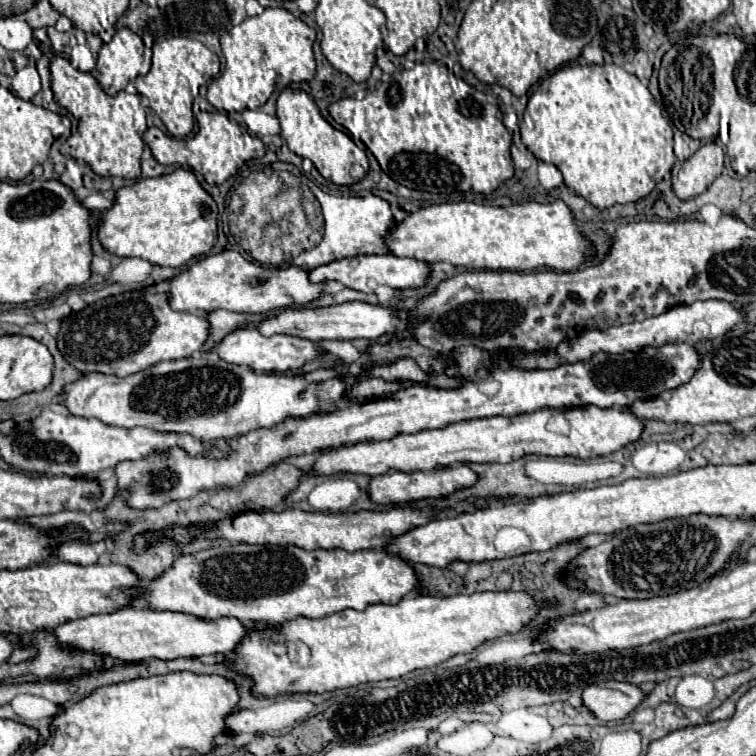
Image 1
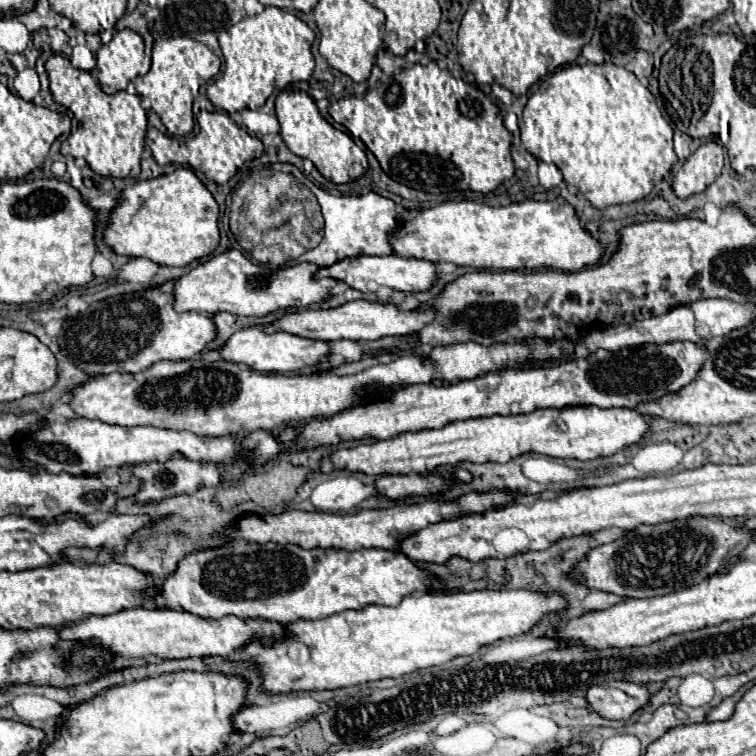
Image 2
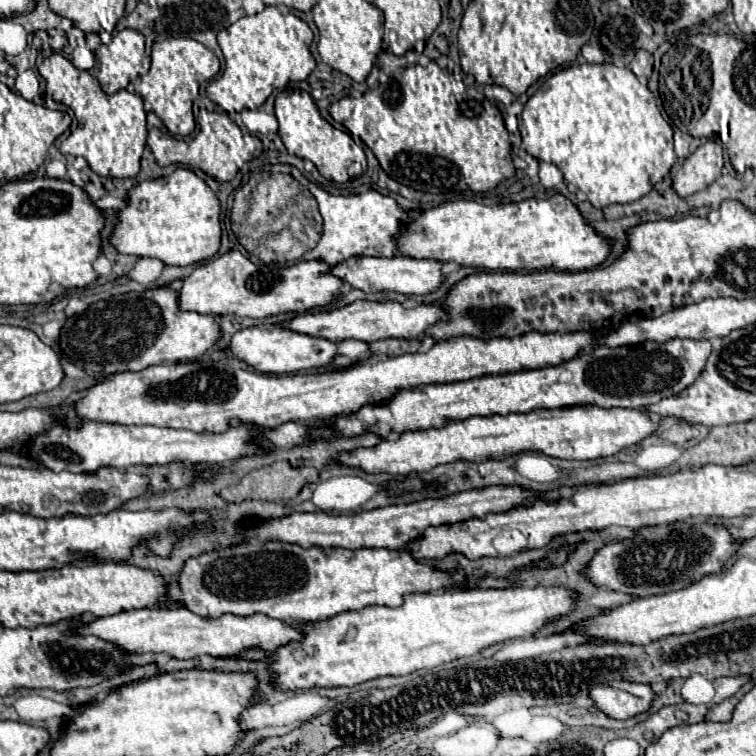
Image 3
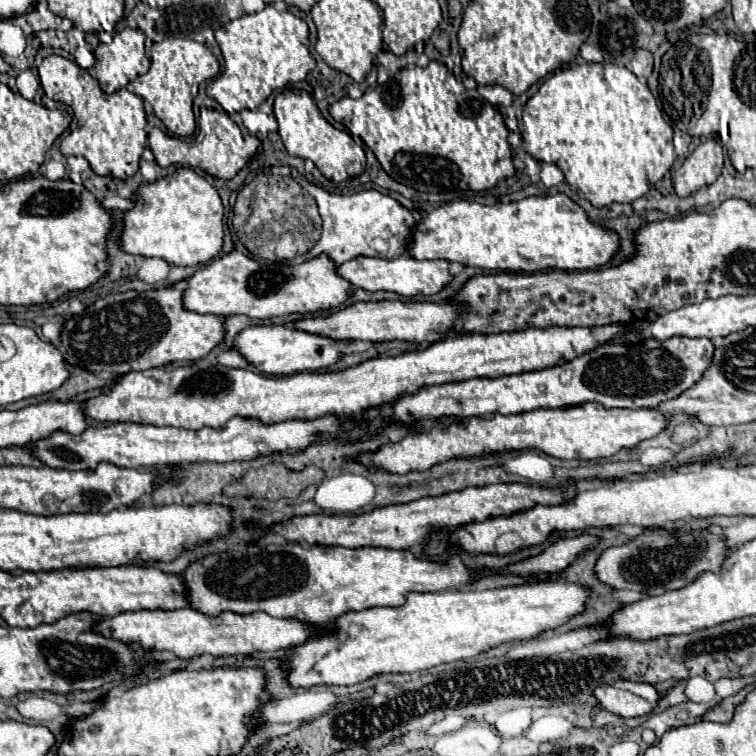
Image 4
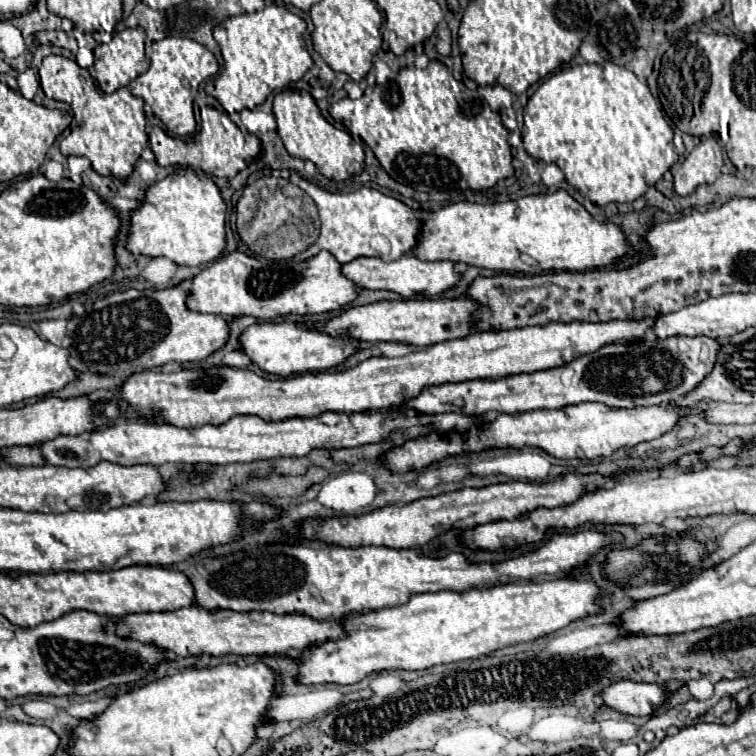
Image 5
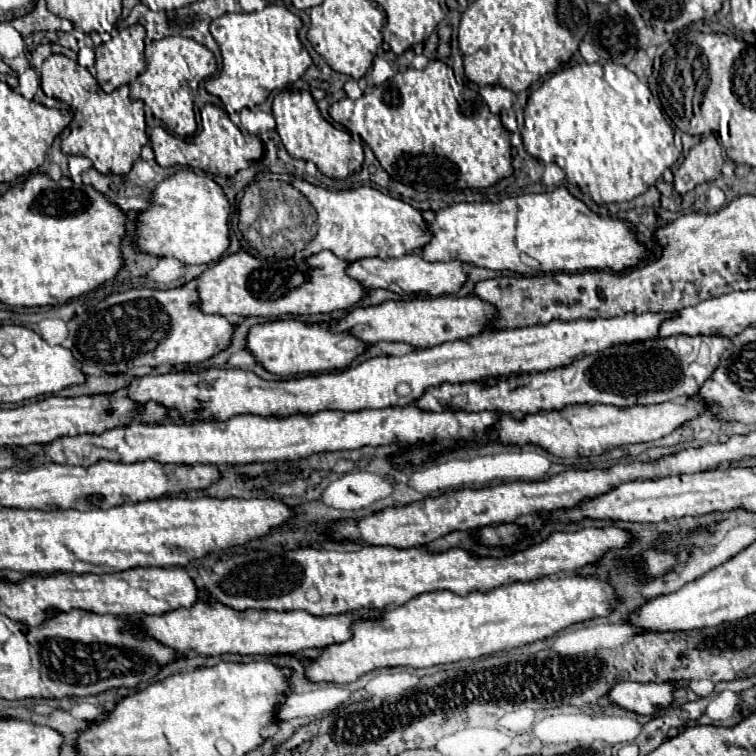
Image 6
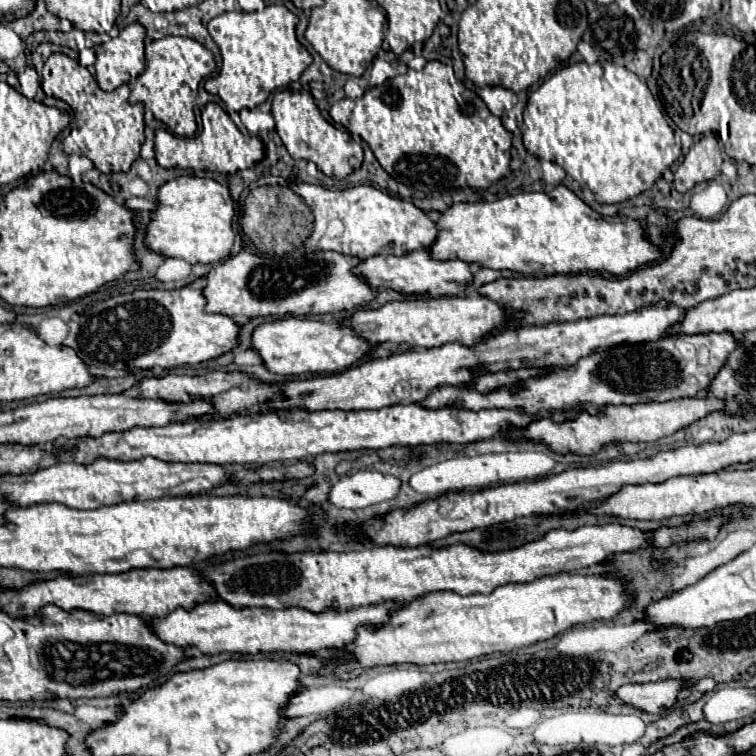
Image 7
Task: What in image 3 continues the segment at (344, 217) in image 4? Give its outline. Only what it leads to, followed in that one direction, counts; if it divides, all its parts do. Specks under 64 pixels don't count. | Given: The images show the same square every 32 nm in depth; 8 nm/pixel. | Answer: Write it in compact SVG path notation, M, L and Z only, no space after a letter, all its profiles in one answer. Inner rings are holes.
M312 186L310 192L318 200L320 214L324 218L324 232L318 246L306 252L300 260L322 260L330 266L340 264L352 256L394 256L394 236L408 222L408 214L398 208L390 196L382 196L376 190L368 190L360 196L332 196L326 190Z

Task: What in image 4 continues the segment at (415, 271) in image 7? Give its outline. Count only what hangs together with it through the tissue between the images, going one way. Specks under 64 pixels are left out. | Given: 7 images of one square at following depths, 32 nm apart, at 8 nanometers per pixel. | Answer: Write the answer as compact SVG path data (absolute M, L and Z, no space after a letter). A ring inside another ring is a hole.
M360 256L360 258L352 258L344 264L338 266L338 274L342 278L346 278L352 286L362 288L362 290L390 290L396 292L400 296L412 298L412 296L430 296L436 294L442 286L446 286L450 282L450 274L448 274L448 262L446 260L416 260L412 256L398 256L394 260L386 260L386 258L368 258L368 256Z

